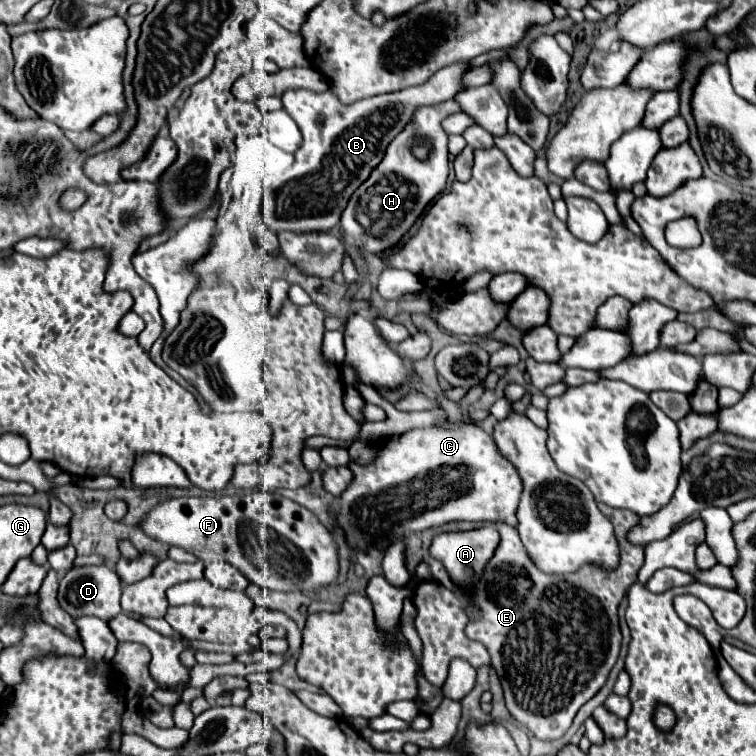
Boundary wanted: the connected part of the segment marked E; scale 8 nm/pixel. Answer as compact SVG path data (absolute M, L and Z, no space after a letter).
M599 504L599 510L611 520L615 528L615 536L619 542L619 564L613 570L603 570L601 566L585 564L583 568L567 576L551 576L537 570L521 544L517 528L511 528L505 522L497 522L495 526L501 534L501 542L475 590L475 602L479 602L483 618L479 622L469 622L465 628L471 640L485 644L491 656L491 666L495 668L503 686L505 702L511 716L517 722L525 724L529 732L539 740L559 740L569 730L577 710L587 700L591 700L591 696L595 696L605 684L621 648L617 608L627 588L637 580L639 568L643 566L643 548L629 544L625 538L627 530L639 520L639 516L631 510L619 510L607 504Z

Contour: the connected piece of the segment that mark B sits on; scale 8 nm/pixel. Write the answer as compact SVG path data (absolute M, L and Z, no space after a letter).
M457 62L451 66L445 66L443 70L435 72L425 84L411 86L407 90L371 96L365 100L359 100L351 106L343 106L331 90L323 94L315 94L311 90L289 90L283 94L283 108L289 112L289 116L297 122L303 144L295 152L293 166L273 184L273 190L267 190L265 202L263 202L263 218L271 232L325 232L339 224L341 214L351 198L351 194L369 178L371 170L381 162L387 144L413 120L413 114L421 106L433 106L441 104L445 100L451 100L461 90L461 74L467 70L467 62Z

